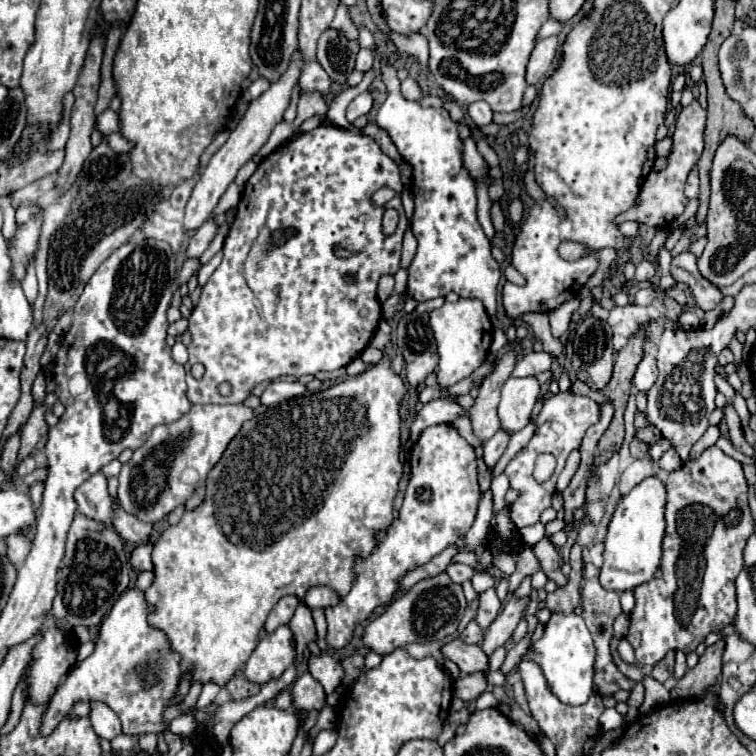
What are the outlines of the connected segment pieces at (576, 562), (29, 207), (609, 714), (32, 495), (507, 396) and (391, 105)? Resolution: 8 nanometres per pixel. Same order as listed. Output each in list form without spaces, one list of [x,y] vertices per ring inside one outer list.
[[[573,545],[571,549],[571,575],[565,587],[559,587],[555,593],[549,593],[545,599],[545,605],[551,613],[563,613],[569,615],[573,609],[579,605],[579,577],[583,569],[583,559],[581,559],[581,547]]]
[[[27,203],[27,205],[19,205],[17,209],[17,223],[25,223],[27,219],[31,219],[33,213],[37,213],[41,207],[39,205],[33,205],[33,203]]]
[[[605,709],[603,715],[599,717],[599,725],[601,729],[617,729],[623,727],[623,715],[619,715],[615,709]]]
[[[37,481],[37,483],[33,483],[33,485],[29,487],[27,495],[29,495],[29,499],[33,501],[33,507],[35,507],[35,509],[39,509],[39,505],[41,505],[41,499],[43,499],[43,481]]]
[[[509,377],[501,389],[501,429],[505,429],[507,433],[521,431],[529,423],[531,411],[539,397],[541,385],[535,377]]]
[[[381,59],[381,75],[387,85],[387,101],[375,121],[389,133],[401,157],[413,167],[413,235],[419,243],[409,267],[407,293],[417,303],[445,297],[449,291],[461,297],[481,299],[489,316],[497,310],[499,263],[491,255],[491,242],[477,221],[477,181],[463,165],[463,141],[451,115],[441,109],[423,109],[419,103],[405,101],[393,65]]]

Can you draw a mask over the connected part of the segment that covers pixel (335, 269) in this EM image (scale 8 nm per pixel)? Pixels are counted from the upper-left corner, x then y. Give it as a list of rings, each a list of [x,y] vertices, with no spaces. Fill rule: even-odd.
[[[319,125],[317,129],[309,131],[309,133],[303,133],[299,137],[295,137],[293,141],[289,141],[287,145],[283,145],[281,149],[277,149],[275,153],[271,153],[269,157],[265,157],[257,171],[251,175],[251,179],[247,181],[245,189],[243,189],[243,195],[241,195],[241,201],[239,201],[239,207],[237,207],[237,215],[231,223],[231,227],[237,229],[237,235],[233,235],[233,245],[231,245],[231,233],[227,235],[225,239],[225,245],[223,245],[223,261],[221,265],[215,269],[215,273],[211,275],[211,279],[207,281],[207,285],[201,289],[201,297],[199,297],[199,303],[195,305],[191,317],[189,317],[189,333],[193,337],[191,345],[187,347],[189,349],[189,361],[185,365],[185,371],[187,371],[187,397],[191,403],[243,403],[253,387],[257,383],[263,383],[263,381],[273,381],[277,377],[283,377],[283,375],[295,375],[295,377],[301,377],[301,375],[307,375],[307,373],[317,373],[317,371],[335,371],[335,369],[341,369],[341,367],[347,367],[355,357],[359,357],[359,353],[369,345],[373,333],[375,333],[375,327],[379,325],[381,321],[381,303],[377,299],[377,283],[379,283],[379,277],[383,273],[389,273],[389,275],[395,275],[397,269],[399,269],[399,261],[401,261],[401,241],[403,241],[403,235],[409,227],[409,221],[407,221],[407,215],[403,211],[403,205],[401,205],[401,177],[399,177],[399,167],[397,163],[387,157],[379,145],[367,137],[367,135],[353,135],[345,129],[339,129],[335,125]],[[381,187],[391,187],[397,195],[391,199],[389,205],[385,207],[393,207],[399,211],[399,225],[395,229],[393,235],[385,235],[383,229],[381,229],[381,217],[383,217],[383,211],[385,207],[375,207],[371,203],[371,195],[381,189]],[[251,239],[251,247],[247,253],[243,253],[245,245],[249,243]],[[257,245],[257,271],[251,273],[251,275],[245,275],[245,261],[251,253],[251,249]],[[333,245],[343,245],[351,257],[347,259],[337,259],[333,255]],[[345,273],[355,273],[357,277],[357,283],[355,285],[347,285],[343,281],[343,275]],[[195,363],[203,363],[205,365],[205,375],[201,379],[195,379],[191,375],[191,367]],[[221,383],[229,383],[231,385],[231,395],[223,397],[217,387]]]

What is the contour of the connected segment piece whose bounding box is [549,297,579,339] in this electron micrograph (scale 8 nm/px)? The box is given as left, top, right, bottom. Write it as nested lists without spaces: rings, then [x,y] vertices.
[[[573,297],[569,301],[565,301],[561,307],[555,309],[555,313],[549,313],[549,321],[551,321],[551,333],[555,339],[559,339],[567,329],[569,329],[569,321],[571,321],[571,313],[579,309],[579,299]]]

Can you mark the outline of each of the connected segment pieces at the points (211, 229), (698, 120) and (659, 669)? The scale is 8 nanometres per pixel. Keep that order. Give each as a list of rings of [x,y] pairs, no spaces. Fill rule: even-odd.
[[[209,219],[207,223],[203,223],[203,227],[199,227],[199,231],[193,235],[189,247],[187,247],[187,257],[201,257],[201,253],[209,247],[209,243],[213,241],[213,237],[217,235],[219,225],[213,219]]]
[[[693,99],[687,107],[681,109],[681,113],[677,117],[675,133],[673,133],[673,149],[669,153],[667,167],[661,171],[655,171],[655,169],[651,171],[651,175],[647,177],[647,181],[641,189],[639,205],[617,215],[615,225],[621,225],[623,221],[637,221],[637,223],[653,225],[653,227],[667,227],[665,223],[671,223],[675,217],[679,217],[683,213],[683,209],[687,207],[687,197],[683,195],[683,187],[685,187],[685,181],[687,181],[691,169],[697,165],[697,161],[703,153],[705,119],[707,119],[707,111],[699,105],[697,99]]]
[[[668,652],[665,659],[663,659],[659,665],[655,665],[655,667],[653,667],[653,671],[651,671],[651,677],[653,677],[653,679],[657,679],[659,683],[663,683],[665,679],[669,679],[673,673],[674,661],[675,652]]]

